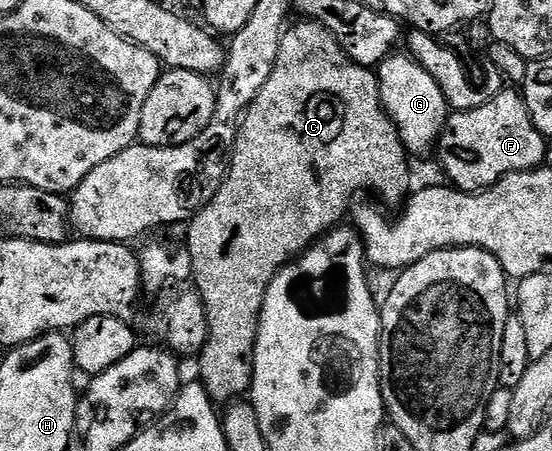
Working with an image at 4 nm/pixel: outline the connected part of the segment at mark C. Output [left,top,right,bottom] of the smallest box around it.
[186,18,414,402]

